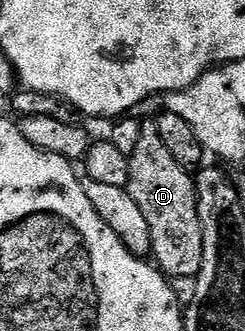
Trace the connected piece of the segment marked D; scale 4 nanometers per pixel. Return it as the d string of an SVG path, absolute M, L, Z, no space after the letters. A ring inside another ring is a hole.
M154 120L142 122L141 137L137 148L129 158L129 179L126 183L127 194L141 207L145 223L149 223L151 236L150 256L160 273L168 279L187 277L193 279L201 271L203 258L203 236L201 219L197 219L197 199L192 174L183 168L161 143Z

